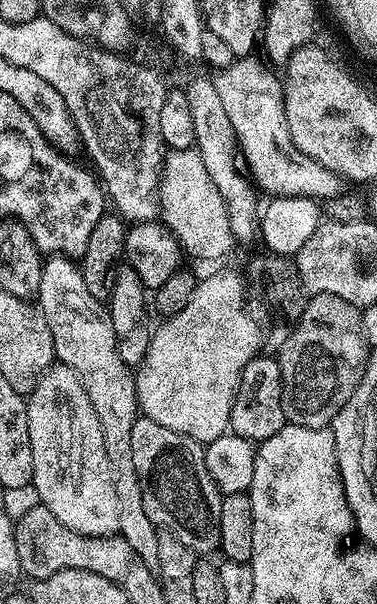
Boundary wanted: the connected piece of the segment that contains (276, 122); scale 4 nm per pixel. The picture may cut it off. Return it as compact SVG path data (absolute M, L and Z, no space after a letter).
M238 58L230 67L219 71L216 76L220 102L224 102L224 110L234 127L236 143L244 157L244 164L250 167L249 175L257 184L271 197L279 196L309 196L313 198L329 198L337 196L340 191L339 177L332 175L320 162L308 158L292 142L292 134L288 130L288 122L284 114L283 81L277 76L274 77L260 61L255 58Z

